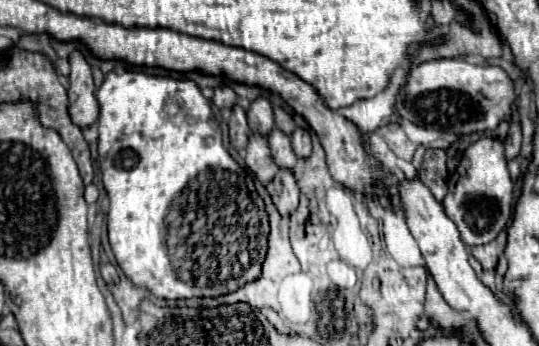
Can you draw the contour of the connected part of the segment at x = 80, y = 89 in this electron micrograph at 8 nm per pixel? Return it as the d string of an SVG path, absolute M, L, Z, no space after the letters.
M74 50L70 54L70 116L80 128L92 126L98 120L98 100L94 94L92 68L86 58Z

